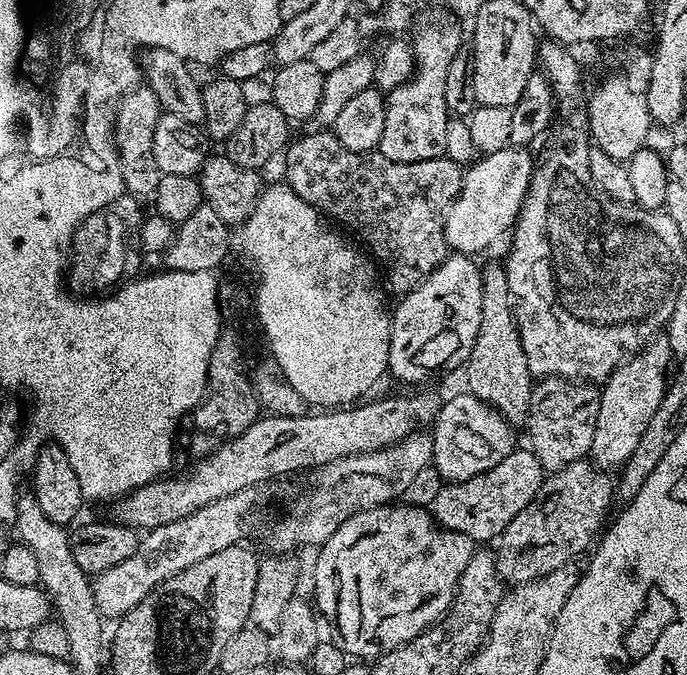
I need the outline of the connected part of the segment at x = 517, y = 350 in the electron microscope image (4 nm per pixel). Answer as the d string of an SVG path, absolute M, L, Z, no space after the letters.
M503 263L483 265L482 326L478 326L478 338L474 338L474 346L466 361L467 368L467 391L497 408L509 424L519 426L527 421L534 377L523 349L520 328L516 325L508 269Z

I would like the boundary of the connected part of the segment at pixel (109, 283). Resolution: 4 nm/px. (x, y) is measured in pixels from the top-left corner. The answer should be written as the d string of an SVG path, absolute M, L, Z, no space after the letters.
M121 198L107 208L100 208L97 212L90 213L74 229L66 277L68 276L69 282L77 288L73 288L77 293L108 294L129 279L132 248L128 245L128 227L132 223L135 225L141 219L140 204L141 201L136 198Z

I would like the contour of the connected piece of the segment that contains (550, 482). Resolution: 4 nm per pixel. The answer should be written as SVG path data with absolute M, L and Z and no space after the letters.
M582 459L560 468L545 479L544 485L541 486L539 494L532 499L530 506L526 506L526 510L522 510L522 514L518 514L514 522L510 522L510 526L506 526L504 533L498 537L498 543L495 545L497 548L494 548L496 569L505 585L515 586L542 578L550 574L550 570L558 570L564 564L575 561L575 556L579 552L587 553L593 547L598 533L609 519L608 507L614 504L614 480L608 476L611 475L597 468L595 463Z

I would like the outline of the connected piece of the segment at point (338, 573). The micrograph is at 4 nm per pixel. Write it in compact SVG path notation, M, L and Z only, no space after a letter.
M393 502L362 510L346 518L346 522L330 534L328 541L319 545L316 569L312 572L315 611L336 627L335 639L349 657L379 658L385 652L418 638L424 629L433 627L448 615L456 598L462 570L466 570L466 562L470 562L473 551L474 541L469 536L439 527L428 508Z

